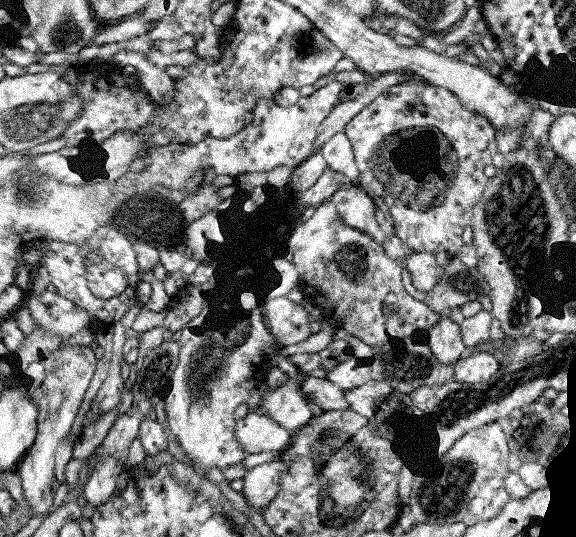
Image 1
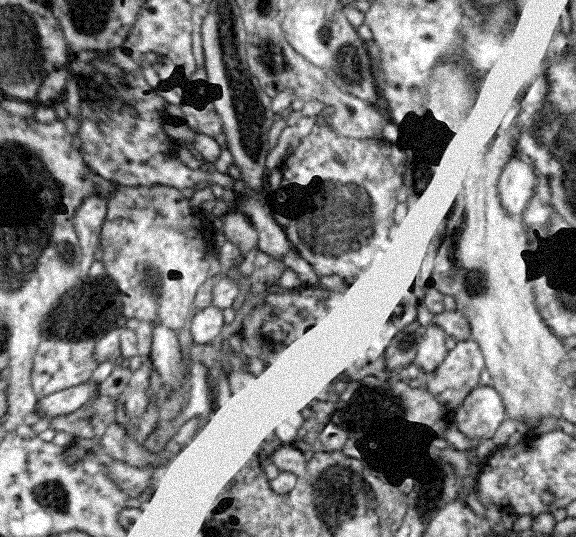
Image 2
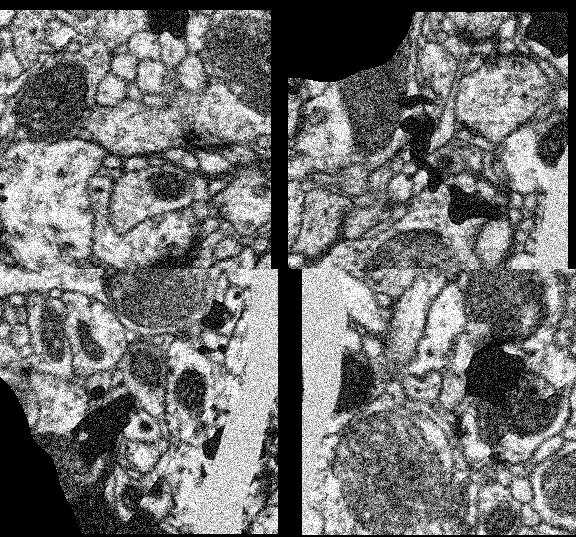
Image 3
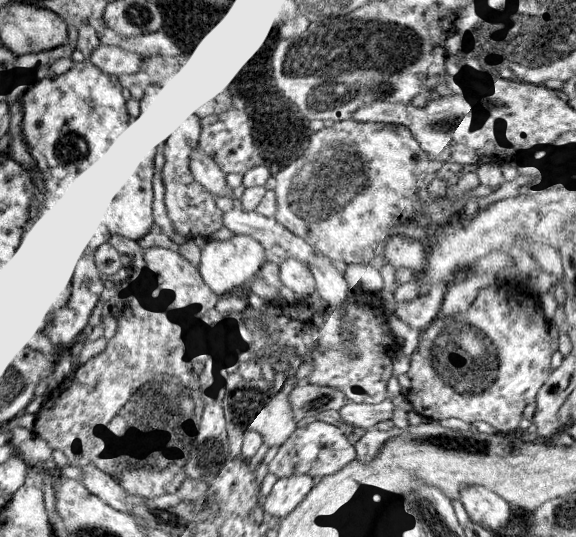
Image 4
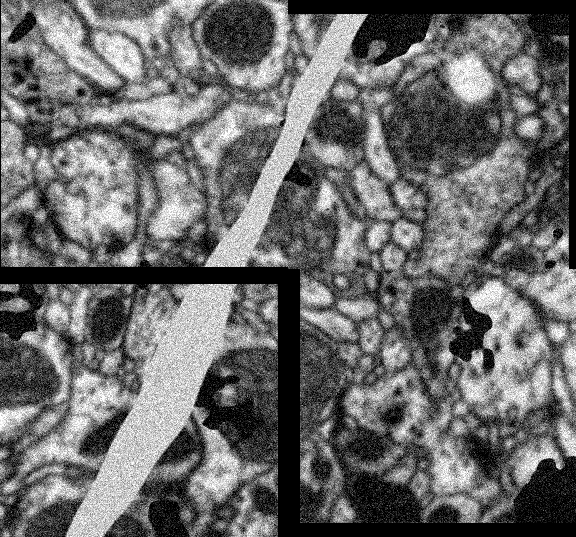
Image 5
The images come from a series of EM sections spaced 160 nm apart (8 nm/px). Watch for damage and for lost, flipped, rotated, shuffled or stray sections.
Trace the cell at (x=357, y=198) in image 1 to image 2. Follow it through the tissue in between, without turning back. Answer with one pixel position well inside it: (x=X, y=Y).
(x=244, y=110)

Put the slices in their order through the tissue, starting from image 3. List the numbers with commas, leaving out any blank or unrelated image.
3, 5, 4, 2, 1

